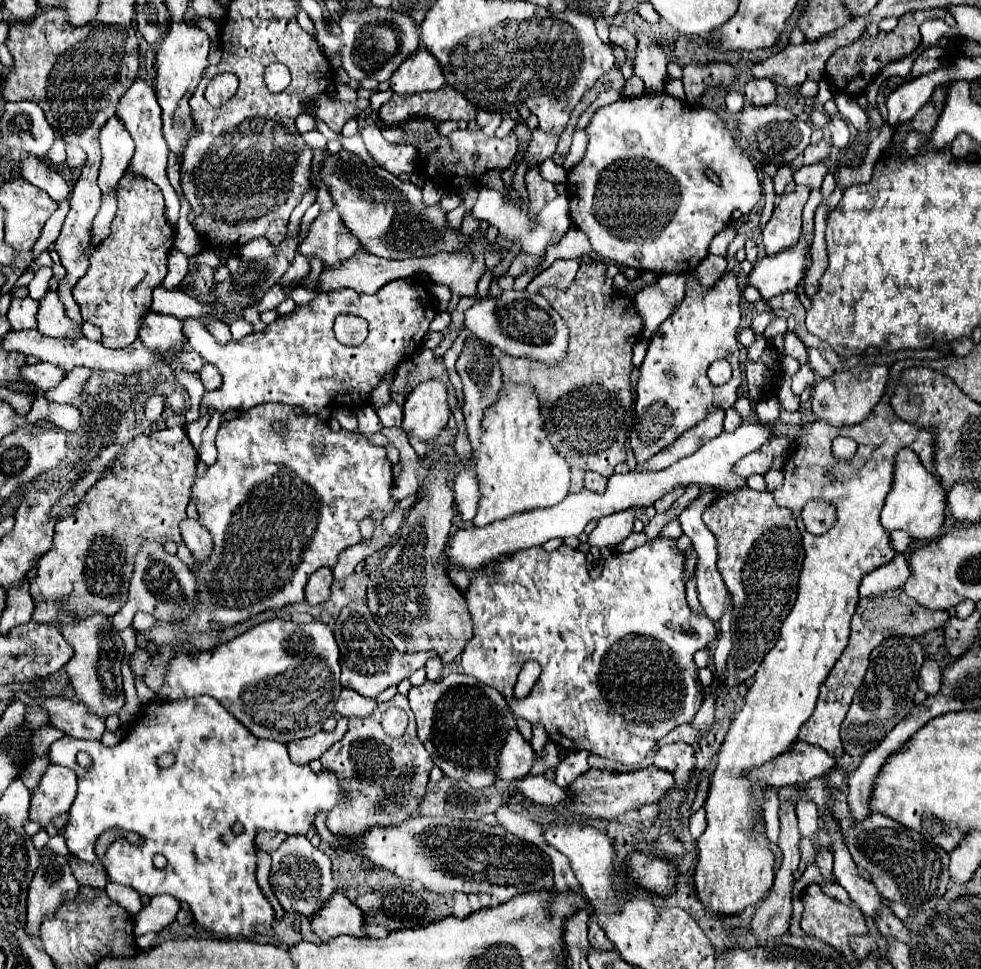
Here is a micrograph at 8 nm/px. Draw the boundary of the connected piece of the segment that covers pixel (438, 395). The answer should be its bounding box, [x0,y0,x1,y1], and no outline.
[403,380,451,442]

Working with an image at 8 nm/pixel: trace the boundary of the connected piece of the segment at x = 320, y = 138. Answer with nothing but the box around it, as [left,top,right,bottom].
[303,130,327,150]

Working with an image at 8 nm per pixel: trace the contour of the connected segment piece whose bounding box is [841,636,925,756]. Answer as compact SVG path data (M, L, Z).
M891 636L871 652L863 684L855 692L847 718L841 724L841 742L849 756L863 756L869 748L875 748L881 738L885 738L887 732L911 712L923 660L919 640L911 636Z

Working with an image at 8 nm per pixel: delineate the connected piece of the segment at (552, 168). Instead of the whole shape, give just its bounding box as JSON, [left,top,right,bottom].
[539,158,567,182]

